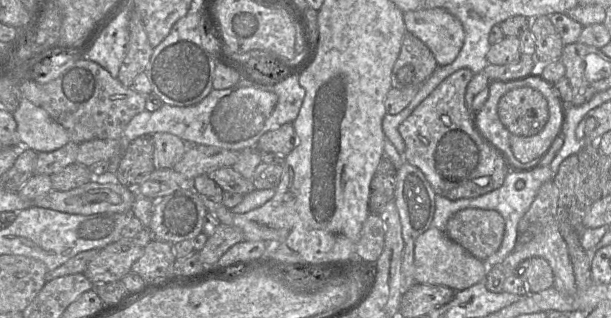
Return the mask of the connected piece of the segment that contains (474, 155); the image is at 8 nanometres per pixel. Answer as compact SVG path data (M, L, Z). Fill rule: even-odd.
M462 68L448 76L399 126L406 145L405 160L422 171L436 195L450 200L476 198L496 190L509 173L500 155L486 145L473 129L465 101L467 85L473 75L471 70Z

